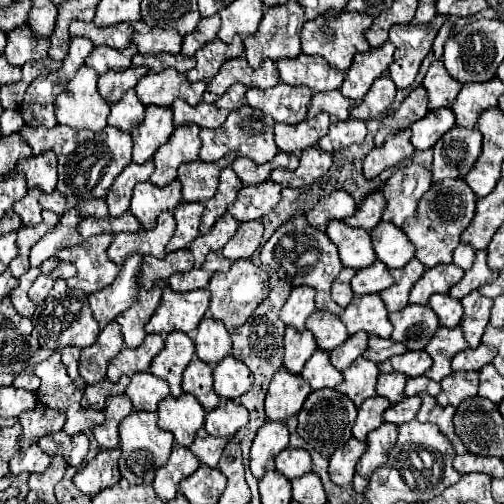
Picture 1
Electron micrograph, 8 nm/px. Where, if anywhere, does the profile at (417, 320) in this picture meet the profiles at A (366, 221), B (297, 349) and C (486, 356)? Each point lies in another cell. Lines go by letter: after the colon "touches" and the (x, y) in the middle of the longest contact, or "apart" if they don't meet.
A: apart
B: apart
C: apart

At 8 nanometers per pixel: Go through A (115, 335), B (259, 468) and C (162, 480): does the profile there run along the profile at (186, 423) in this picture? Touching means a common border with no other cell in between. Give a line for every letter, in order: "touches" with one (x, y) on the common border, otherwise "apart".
A: apart
B: apart
C: touches (182, 445)

